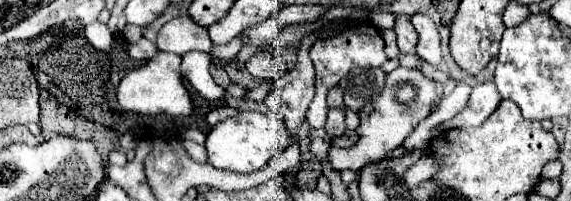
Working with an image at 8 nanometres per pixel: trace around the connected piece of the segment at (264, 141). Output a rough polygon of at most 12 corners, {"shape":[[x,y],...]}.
{"shape":[[239,111],[207,135],[209,163],[251,173],[291,145],[285,121]]}

